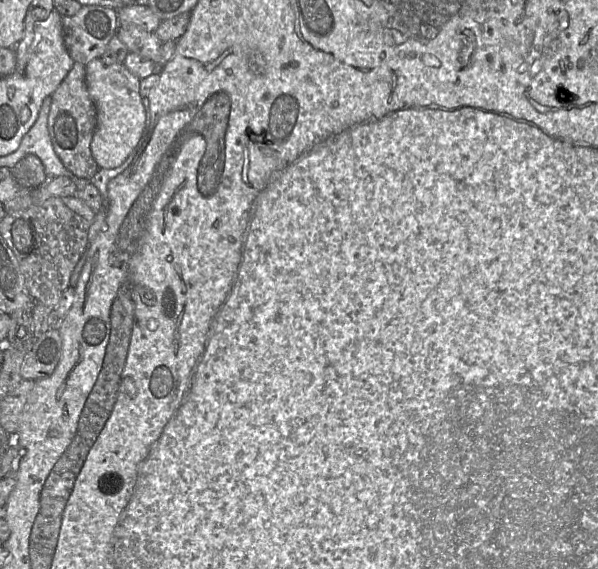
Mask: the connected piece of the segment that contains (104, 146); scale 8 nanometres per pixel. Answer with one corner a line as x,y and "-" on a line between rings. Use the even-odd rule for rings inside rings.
100,58
85,65
85,82
96,108
96,128
90,149
99,168
120,166
138,147
145,128
140,79
123,64
106,65

